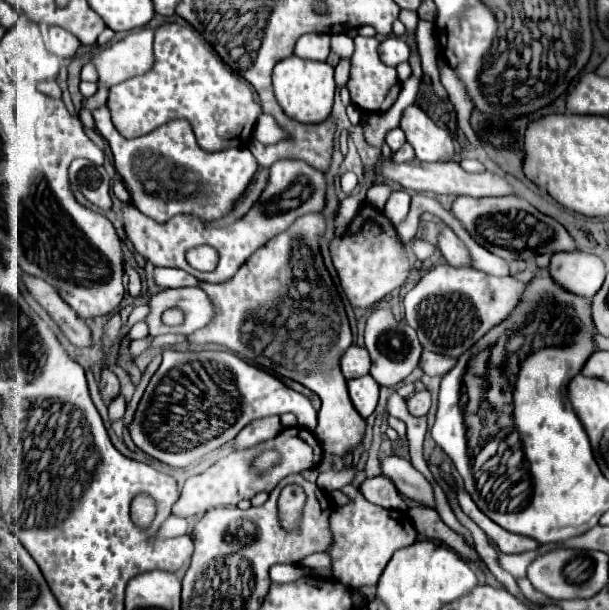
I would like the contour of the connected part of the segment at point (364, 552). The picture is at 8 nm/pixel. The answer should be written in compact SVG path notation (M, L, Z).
M351 484L342 487L341 491L350 497L342 507L336 507L330 517L332 529L332 549L326 553L332 559L334 579L350 589L360 589L364 585L376 585L386 563L392 559L394 551L408 547L416 541L418 533L408 517L408 513L398 509L384 509L364 499L360 489Z

